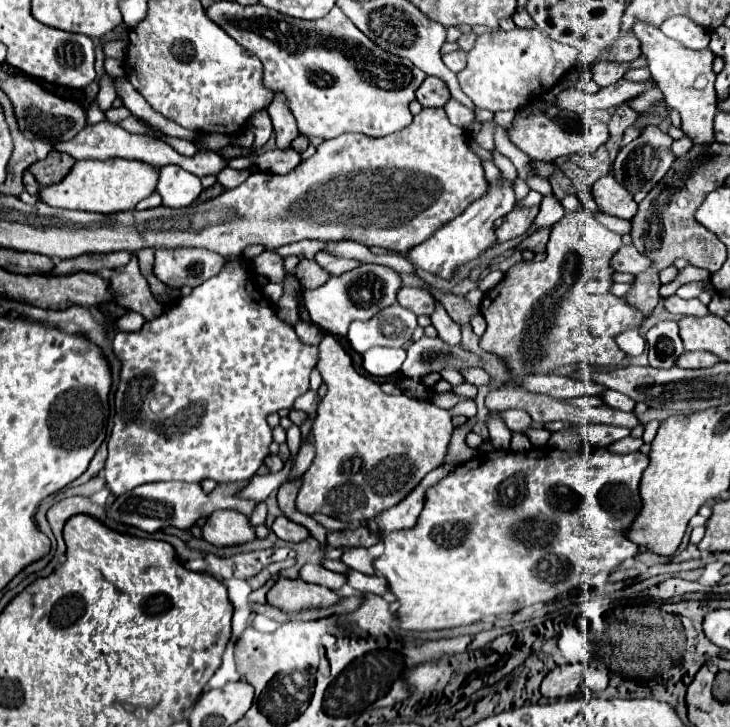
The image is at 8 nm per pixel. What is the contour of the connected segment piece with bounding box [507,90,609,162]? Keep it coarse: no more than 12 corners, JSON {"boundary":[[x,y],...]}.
{"boundary":[[559,110],[517,112],[511,142],[531,160],[587,158],[609,140],[605,122]]}

